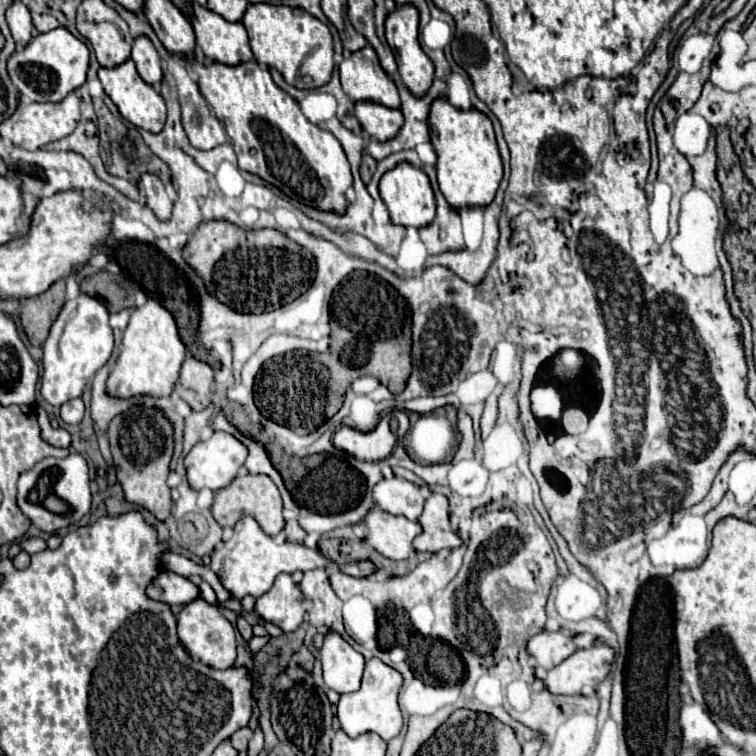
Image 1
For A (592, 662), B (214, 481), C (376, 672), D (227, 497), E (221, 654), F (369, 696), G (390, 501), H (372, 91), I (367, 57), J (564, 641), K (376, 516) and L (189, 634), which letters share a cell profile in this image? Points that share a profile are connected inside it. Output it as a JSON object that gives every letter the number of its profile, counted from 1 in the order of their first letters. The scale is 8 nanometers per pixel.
{"A":1,"B":2,"C":3,"D":4,"E":5,"F":3,"G":6,"H":7,"I":7,"J":8,"K":9,"L":5}

